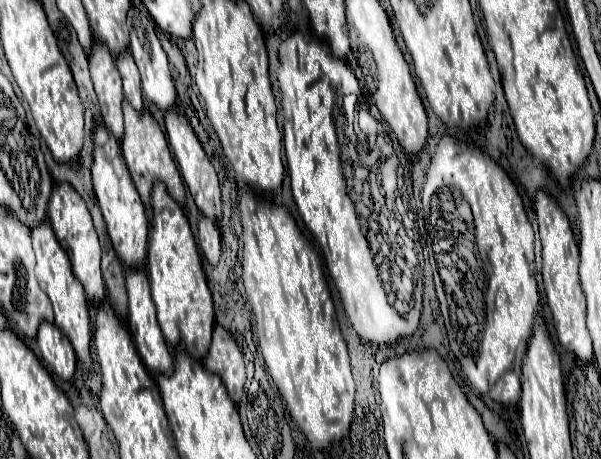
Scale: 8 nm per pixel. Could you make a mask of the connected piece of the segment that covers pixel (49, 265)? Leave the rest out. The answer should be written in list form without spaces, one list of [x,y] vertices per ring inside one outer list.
[[[41,221],[41,225],[33,227],[33,235],[31,235],[31,237],[33,237],[33,249],[35,249],[35,255],[37,255],[37,267],[35,267],[37,281],[39,281],[41,289],[49,295],[49,299],[51,299],[51,303],[53,303],[55,325],[57,325],[57,327],[69,337],[69,341],[73,343],[73,349],[75,349],[75,353],[77,353],[79,363],[81,363],[83,367],[87,367],[89,371],[95,369],[95,371],[99,373],[95,361],[91,359],[91,351],[89,351],[89,347],[91,347],[91,327],[89,327],[89,307],[87,307],[87,299],[85,299],[85,289],[83,289],[83,285],[73,277],[73,269],[71,269],[69,255],[65,253],[65,249],[61,249],[61,245],[59,245],[59,241],[57,241],[57,237],[55,237],[55,233],[53,233],[49,221]]]

